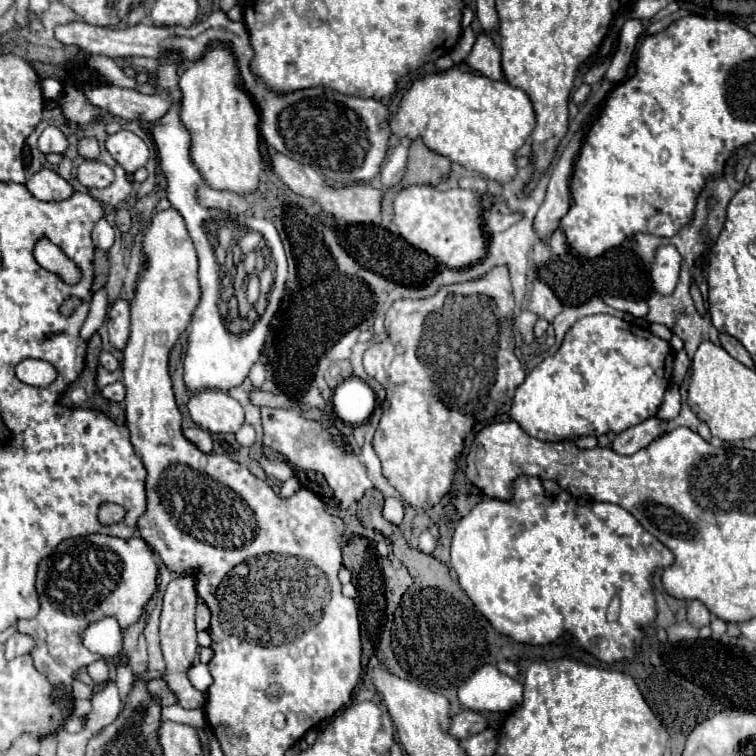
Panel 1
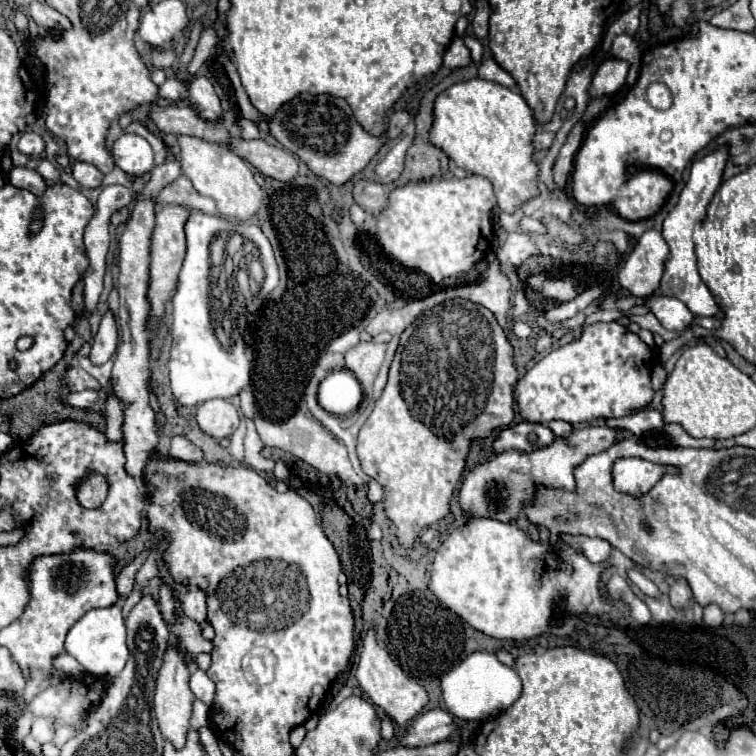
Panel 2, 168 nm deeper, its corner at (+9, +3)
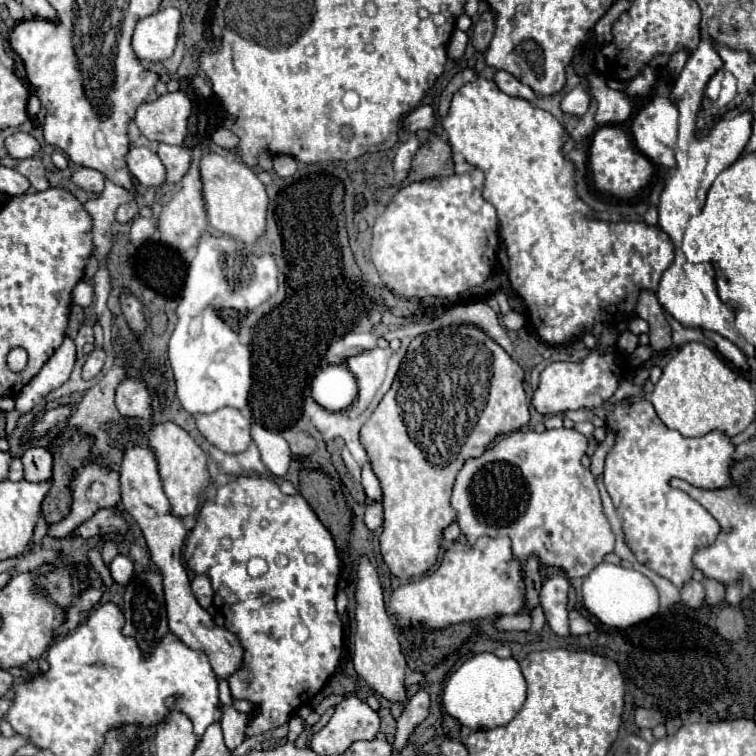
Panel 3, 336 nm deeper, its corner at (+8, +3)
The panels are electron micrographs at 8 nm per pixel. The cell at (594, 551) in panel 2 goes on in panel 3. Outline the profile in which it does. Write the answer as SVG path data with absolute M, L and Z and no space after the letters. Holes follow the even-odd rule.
M561 427L543 433L515 431L489 447L481 457L467 461L457 475L451 497L451 505L457 509L457 523L467 537L467 543L473 545L481 535L507 535L513 543L513 555L519 561L525 561L529 555L537 555L541 563L563 569L569 579L587 577L587 573L591 573L605 555L613 553L615 545L615 537L601 507L595 477L581 465L581 457L587 453L587 447L589 439L577 429ZM519 471L527 485L519 485Z

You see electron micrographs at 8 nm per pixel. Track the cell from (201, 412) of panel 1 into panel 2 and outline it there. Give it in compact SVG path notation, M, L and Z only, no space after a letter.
M212 399L198 405L196 421L206 435L214 439L226 439L238 429L240 415L230 401Z

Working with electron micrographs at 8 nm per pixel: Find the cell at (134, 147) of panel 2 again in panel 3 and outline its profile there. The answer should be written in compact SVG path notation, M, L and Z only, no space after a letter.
M131 147L127 151L127 167L143 187L161 187L165 183L165 167L161 159L147 147Z

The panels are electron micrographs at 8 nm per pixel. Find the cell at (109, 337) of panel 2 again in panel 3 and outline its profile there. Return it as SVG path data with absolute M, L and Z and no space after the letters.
M93 349L93 353L87 357L85 365L83 365L83 379L93 379L101 373L103 365L105 365L105 349Z

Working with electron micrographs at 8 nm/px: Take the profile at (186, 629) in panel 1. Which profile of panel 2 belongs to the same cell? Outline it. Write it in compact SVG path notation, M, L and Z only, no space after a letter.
M166 649L166 657L162 661L162 669L156 679L156 695L154 695L154 711L158 719L158 727L162 737L174 745L174 749L182 749L186 743L186 733L190 729L192 701L194 693L188 687L190 669L186 669L186 661L182 661L182 653L174 653L174 649Z

